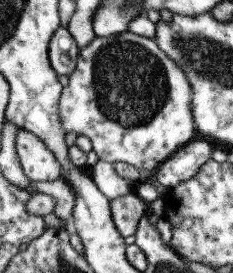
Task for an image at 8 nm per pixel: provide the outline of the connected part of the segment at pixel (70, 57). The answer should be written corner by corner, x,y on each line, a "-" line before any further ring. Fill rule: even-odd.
60,26
49,42
48,55
53,70
58,75
69,76
77,64
79,52
67,27

